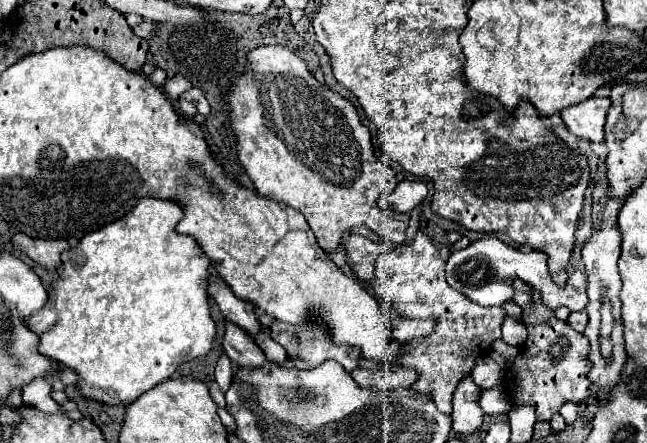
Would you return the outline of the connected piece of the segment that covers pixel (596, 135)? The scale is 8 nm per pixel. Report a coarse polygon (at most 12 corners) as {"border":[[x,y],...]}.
{"border":[[591,96],[565,108],[573,136],[603,144],[609,98]]}

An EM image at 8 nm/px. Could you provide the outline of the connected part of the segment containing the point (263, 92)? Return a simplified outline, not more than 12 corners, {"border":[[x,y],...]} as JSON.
{"border":[[283,46],[227,100],[239,160],[325,252],[365,226],[395,172],[355,106]]}

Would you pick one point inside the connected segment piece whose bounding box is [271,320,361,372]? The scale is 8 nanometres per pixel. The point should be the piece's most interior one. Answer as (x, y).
(307, 347)

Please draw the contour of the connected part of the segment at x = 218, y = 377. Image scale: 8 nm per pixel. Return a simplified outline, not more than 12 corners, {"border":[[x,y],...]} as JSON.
{"border":[[223,354],[215,368],[215,382],[227,392],[233,380],[231,360]]}

